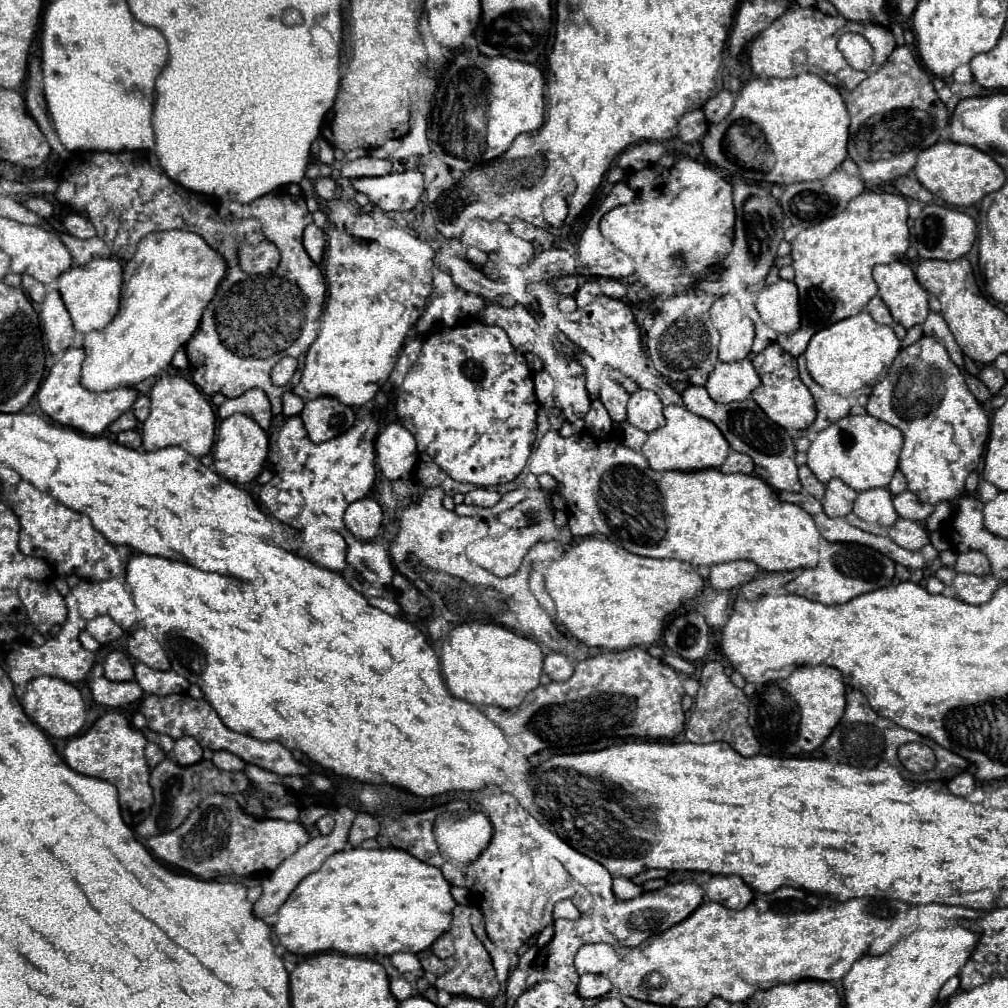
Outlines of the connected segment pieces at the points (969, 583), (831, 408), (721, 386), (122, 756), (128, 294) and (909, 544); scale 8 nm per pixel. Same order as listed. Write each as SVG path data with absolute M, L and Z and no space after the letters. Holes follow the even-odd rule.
M957 573L951 585L953 595L971 605L987 603L997 591L997 587L999 583L993 575L971 575L971 573Z
M797 357L799 361L799 373L801 373L801 381L809 387L811 395L815 397L815 407L817 407L817 417L819 419L827 419L829 423L839 421L841 417L845 417L851 409L851 401L837 395L835 391L827 391L821 385L817 385L813 381L813 377L809 375L809 371L805 369L805 357Z
M741 359L733 363L721 361L711 373L705 389L713 401L731 403L731 401L743 401L751 397L753 389L759 383L761 381L753 371L753 365L749 359Z
M111 711L103 715L87 735L83 737L73 737L67 747L65 747L65 763L91 777L99 777L105 781L111 781L113 785L121 785L125 789L131 789L137 799L147 799L151 801L151 787L147 783L149 779L149 767L145 761L145 745L147 737L141 731L133 731L129 727L129 721L125 719L123 713ZM85 765L85 767L81 767Z
M157 231L149 233L139 241L135 257L123 269L123 293L119 301L119 311L105 329L91 331L85 335L83 349L85 361L81 369L81 385L89 391L111 391L117 387L135 387L159 371L163 371L177 347L185 345L187 339L199 327L205 305L215 295L219 281L225 275L223 257L211 249L197 233L191 231Z
M899 517L891 527L889 527L889 539L893 539L897 545L905 547L905 549L921 549L927 541L929 541L929 533L923 525L919 525L917 521L909 521Z

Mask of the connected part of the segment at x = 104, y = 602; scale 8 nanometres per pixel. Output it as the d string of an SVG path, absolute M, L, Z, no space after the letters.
M121 579L91 583L87 591L77 593L77 603L81 617L87 621L107 613L123 629L129 629L137 623L137 607L133 603L131 587L125 581L121 583Z

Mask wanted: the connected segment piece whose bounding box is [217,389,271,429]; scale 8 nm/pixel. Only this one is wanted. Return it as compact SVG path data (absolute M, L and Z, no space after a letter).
M249 389L247 393L243 393L241 397L235 399L227 399L221 407L219 407L219 417L231 417L233 413L245 413L249 415L257 425L261 425L263 429L269 427L271 421L271 405L267 395L261 389Z

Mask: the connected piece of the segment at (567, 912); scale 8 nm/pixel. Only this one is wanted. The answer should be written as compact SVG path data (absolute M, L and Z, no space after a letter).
M563 899L563 901L559 901L557 905L555 905L555 909L553 909L553 919L561 919L561 917L565 917L565 919L577 919L581 913L579 913L579 909L571 903L571 899Z

